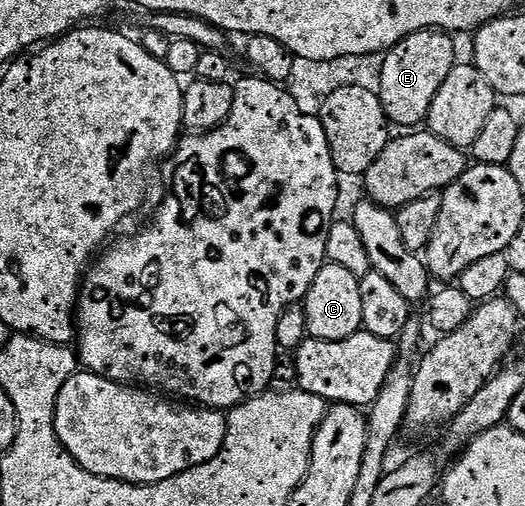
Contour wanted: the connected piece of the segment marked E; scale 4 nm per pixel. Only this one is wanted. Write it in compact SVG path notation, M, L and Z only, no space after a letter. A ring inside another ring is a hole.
M437 29L417 31L385 52L378 99L384 105L387 119L395 128L414 129L429 120L432 101L436 101L440 85L444 85L448 73L452 73L456 65L454 43L450 39L453 38L447 32Z

